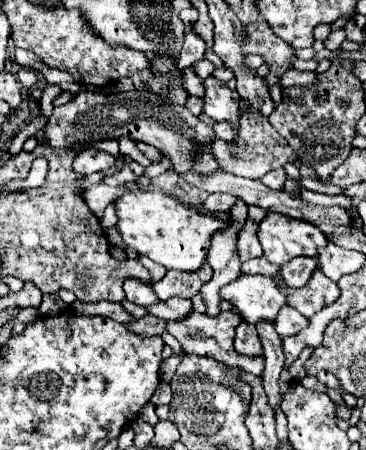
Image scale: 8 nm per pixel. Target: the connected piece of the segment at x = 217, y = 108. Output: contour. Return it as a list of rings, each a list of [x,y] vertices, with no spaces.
[[[215,77],[205,79],[205,107],[203,113],[215,121],[229,121],[233,129],[239,129],[239,95],[237,91],[227,89]]]

